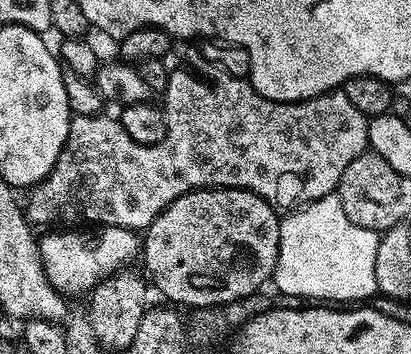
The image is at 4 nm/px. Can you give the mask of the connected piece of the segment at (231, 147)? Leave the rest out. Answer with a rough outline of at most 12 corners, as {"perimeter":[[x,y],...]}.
{"perimeter":[[193,53],[167,135],[74,116],[34,226],[144,231],[192,189],[278,211],[369,149],[344,91],[272,101]]}

